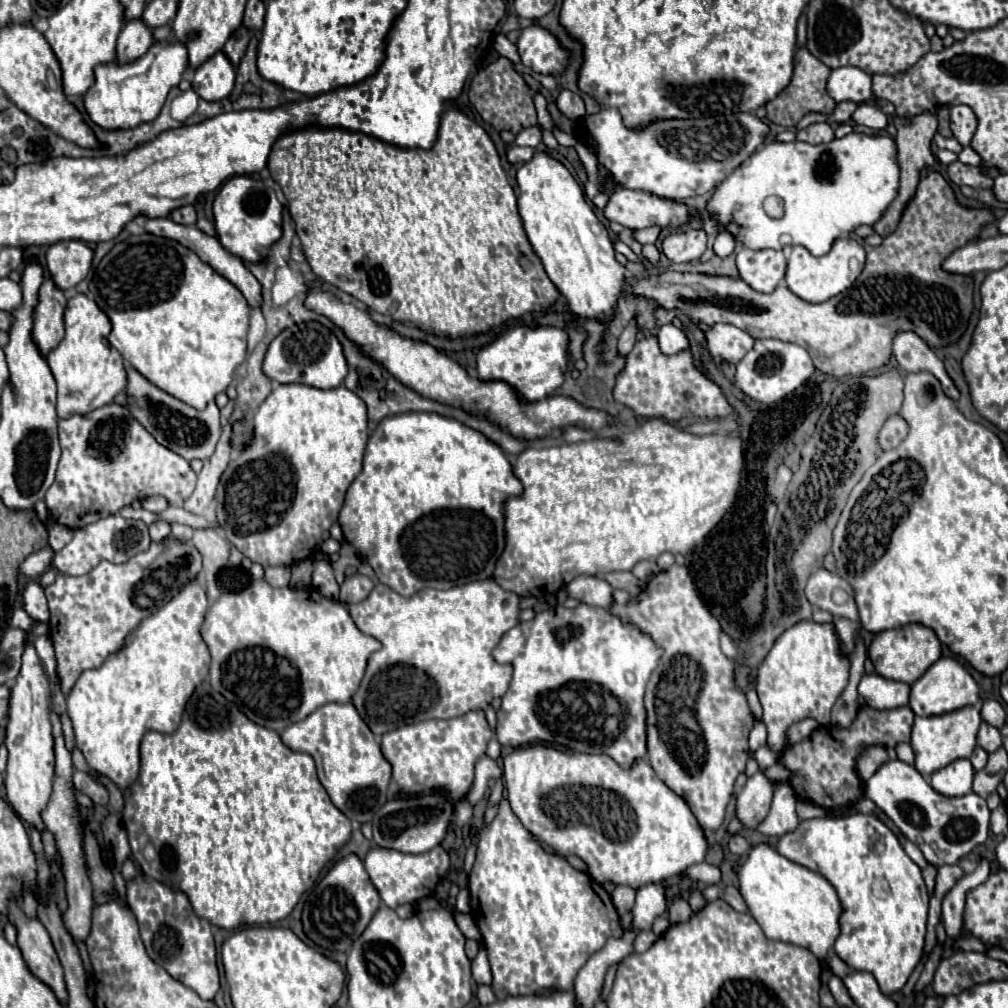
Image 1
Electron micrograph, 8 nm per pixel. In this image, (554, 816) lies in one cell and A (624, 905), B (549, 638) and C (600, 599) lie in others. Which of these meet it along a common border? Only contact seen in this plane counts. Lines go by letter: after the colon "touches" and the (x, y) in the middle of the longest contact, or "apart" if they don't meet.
A: touches (626, 885)
B: touches (583, 753)
C: apart

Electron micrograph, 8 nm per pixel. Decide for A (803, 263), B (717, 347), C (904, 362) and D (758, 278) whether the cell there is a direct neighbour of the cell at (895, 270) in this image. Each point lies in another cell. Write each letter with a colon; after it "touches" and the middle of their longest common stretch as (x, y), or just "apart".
A: touches (830, 297)
B: touches (736, 326)
C: touches (912, 332)
D: touches (756, 289)

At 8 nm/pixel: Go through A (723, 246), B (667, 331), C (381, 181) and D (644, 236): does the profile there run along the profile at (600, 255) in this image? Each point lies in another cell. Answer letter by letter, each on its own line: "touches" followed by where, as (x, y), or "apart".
A: apart
B: apart
C: touches (532, 246)
D: apart

